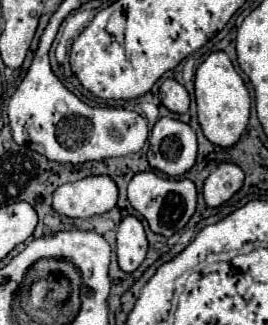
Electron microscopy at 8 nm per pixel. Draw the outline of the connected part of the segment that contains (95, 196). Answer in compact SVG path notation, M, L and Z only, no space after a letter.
M87 177L65 183L53 193L53 209L71 219L87 219L111 211L117 203L117 185L105 177Z

